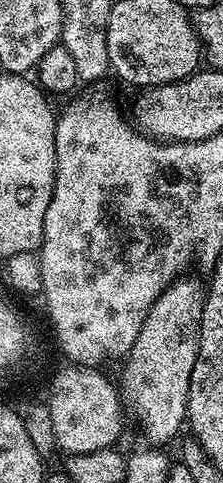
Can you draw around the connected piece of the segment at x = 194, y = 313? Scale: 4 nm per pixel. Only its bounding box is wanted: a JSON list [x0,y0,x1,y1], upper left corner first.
[121,274,206,446]

